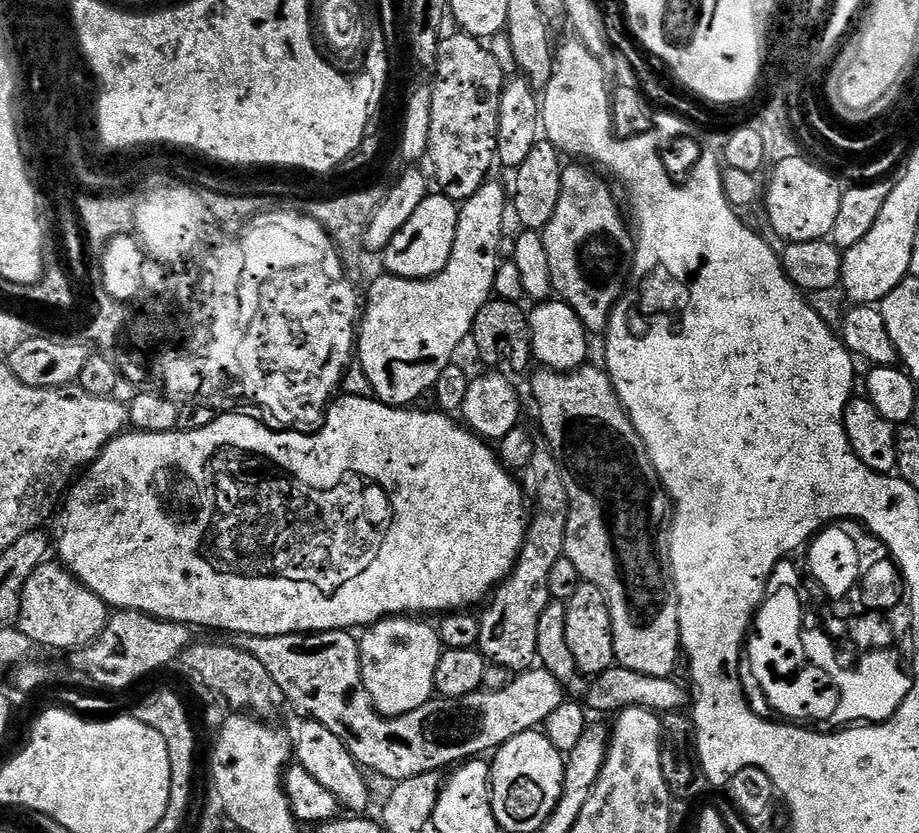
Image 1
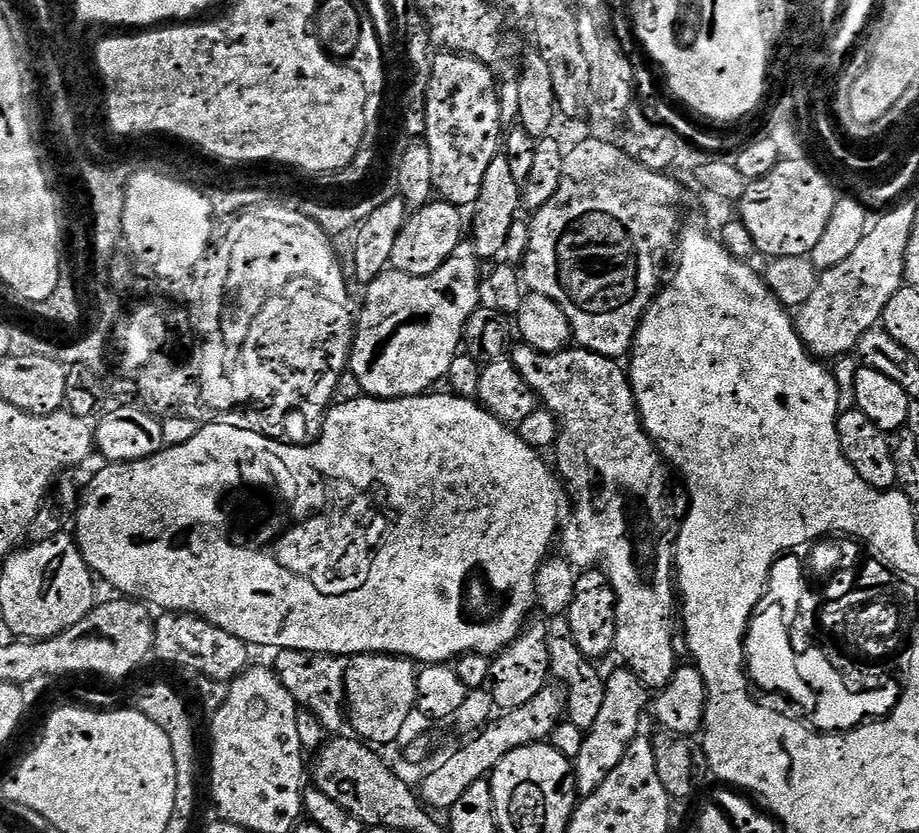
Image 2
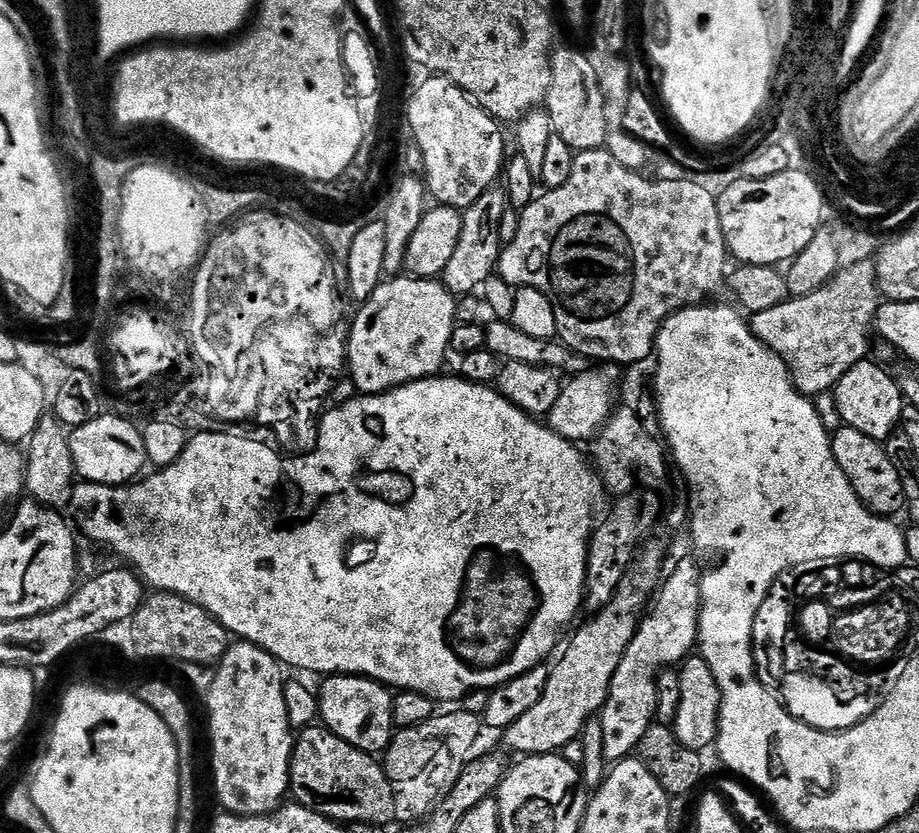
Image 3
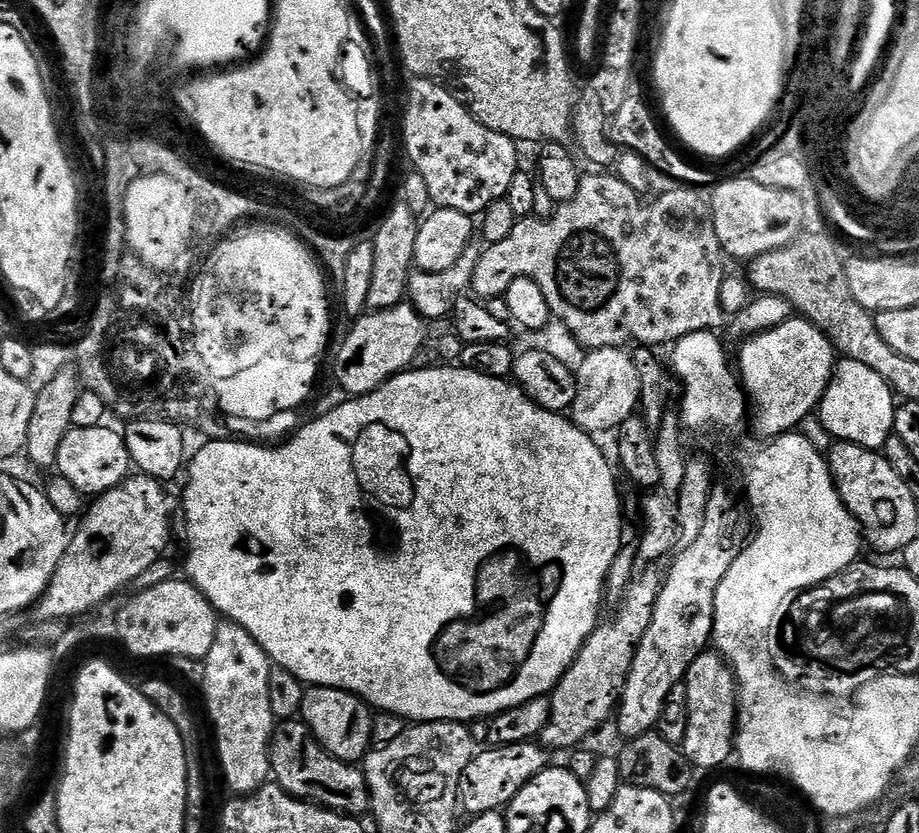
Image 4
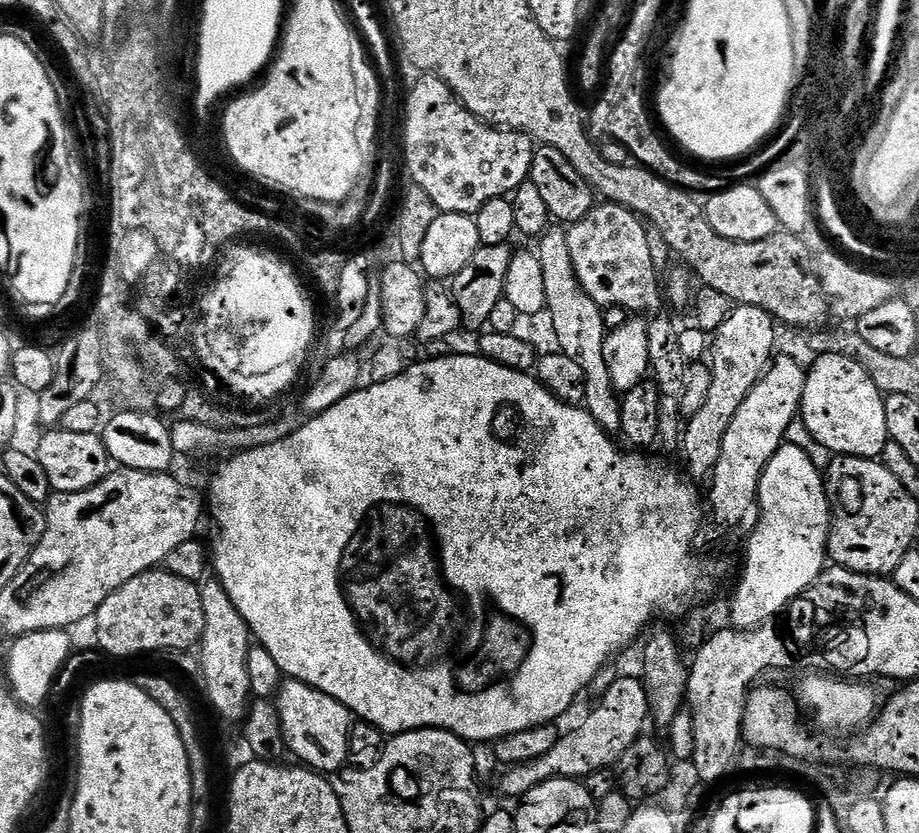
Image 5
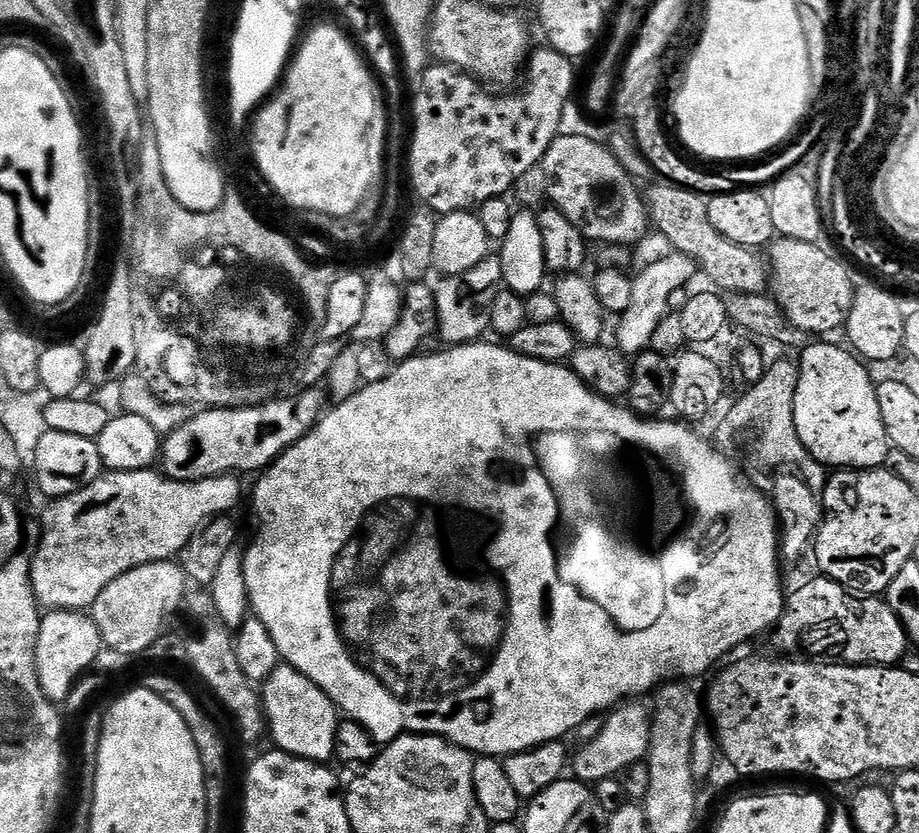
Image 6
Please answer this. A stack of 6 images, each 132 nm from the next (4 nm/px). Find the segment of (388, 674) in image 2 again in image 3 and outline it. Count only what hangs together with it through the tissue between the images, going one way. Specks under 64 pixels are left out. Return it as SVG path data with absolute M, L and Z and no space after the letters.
M329 676L318 688L320 698L319 723L329 728L342 742L358 746L358 750L383 754L394 735L396 723L392 713L393 689L368 676Z

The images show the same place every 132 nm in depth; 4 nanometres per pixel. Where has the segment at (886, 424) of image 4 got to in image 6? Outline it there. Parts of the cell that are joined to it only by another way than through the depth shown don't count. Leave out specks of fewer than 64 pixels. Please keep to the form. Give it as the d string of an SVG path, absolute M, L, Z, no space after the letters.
M812 342L799 353L800 377L794 394L794 426L798 430L798 438L802 438L802 446L806 446L812 457L829 469L878 468L887 461L890 445L882 422L882 410L878 410L876 385L872 383L867 367L847 347L844 348Z

